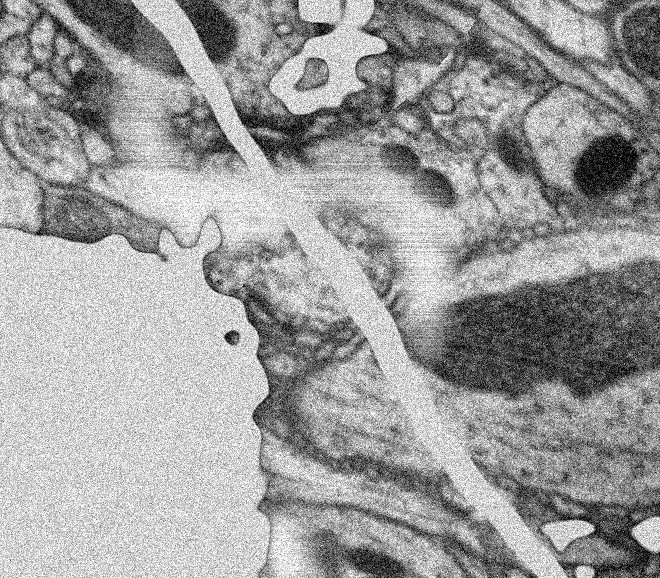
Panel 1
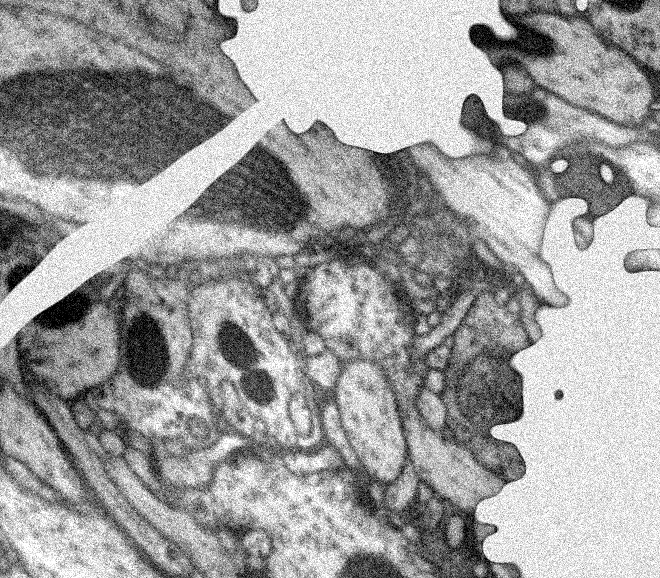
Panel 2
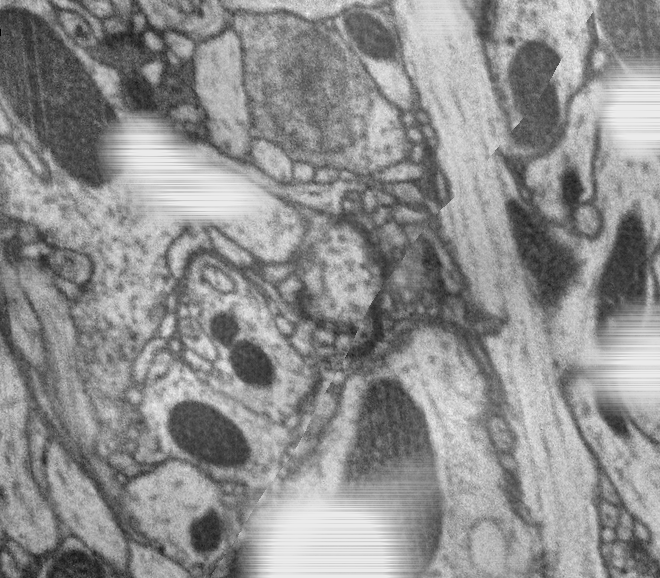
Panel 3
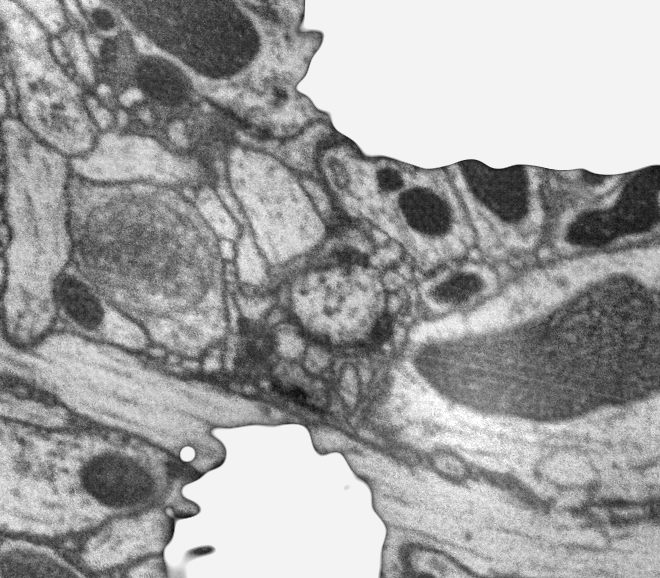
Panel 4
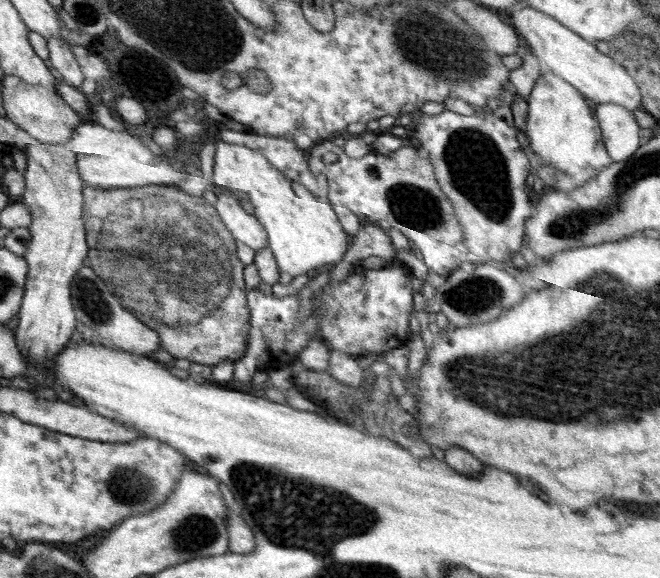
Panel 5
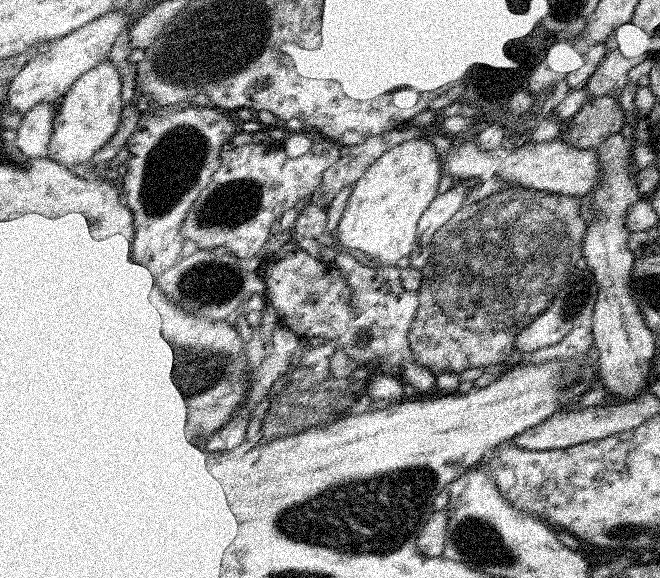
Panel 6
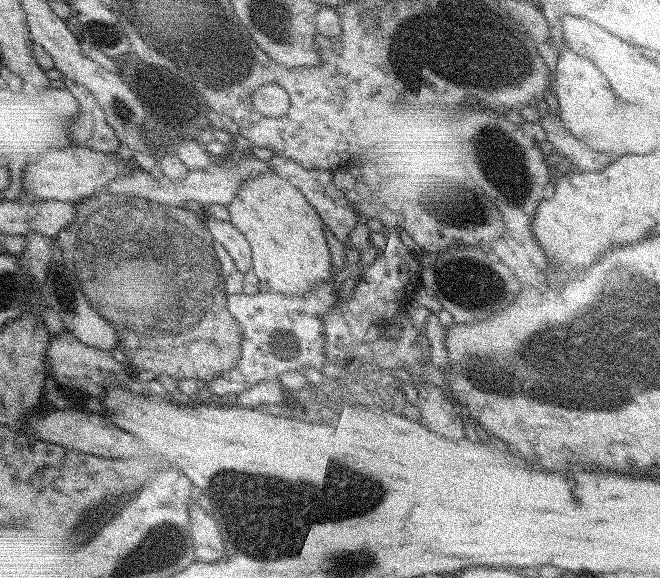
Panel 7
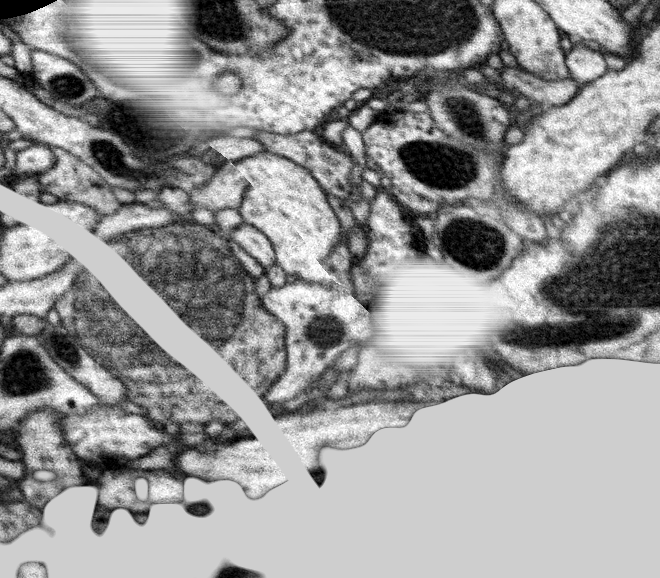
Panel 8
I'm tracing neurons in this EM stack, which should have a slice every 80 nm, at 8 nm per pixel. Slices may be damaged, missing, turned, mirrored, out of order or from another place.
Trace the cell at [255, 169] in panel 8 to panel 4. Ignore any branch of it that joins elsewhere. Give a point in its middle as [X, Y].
[285, 225]

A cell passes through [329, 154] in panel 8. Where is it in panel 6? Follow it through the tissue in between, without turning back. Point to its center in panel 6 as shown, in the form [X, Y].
[354, 161]

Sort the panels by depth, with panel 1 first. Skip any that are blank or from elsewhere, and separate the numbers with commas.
1, 2, 3, 4, 5, 6, 7, 8

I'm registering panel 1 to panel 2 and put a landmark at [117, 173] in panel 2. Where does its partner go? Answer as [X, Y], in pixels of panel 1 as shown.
[569, 291]

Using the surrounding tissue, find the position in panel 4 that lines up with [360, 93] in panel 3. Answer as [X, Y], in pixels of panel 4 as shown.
[142, 302]

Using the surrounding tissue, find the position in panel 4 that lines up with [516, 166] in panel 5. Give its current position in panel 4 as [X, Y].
[533, 171]

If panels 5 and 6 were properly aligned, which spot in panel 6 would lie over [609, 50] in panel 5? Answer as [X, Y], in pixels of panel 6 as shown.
[44, 45]

